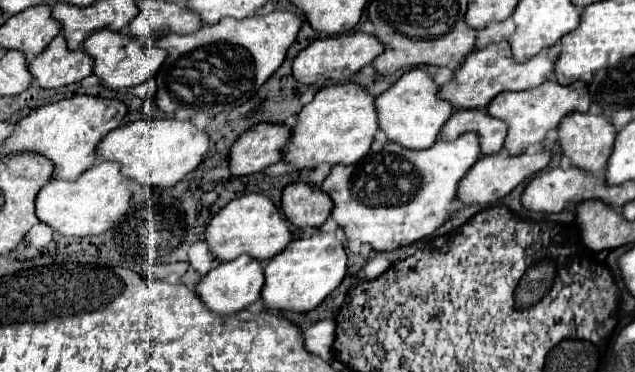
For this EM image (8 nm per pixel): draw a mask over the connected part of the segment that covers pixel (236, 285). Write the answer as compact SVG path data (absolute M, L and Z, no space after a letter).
M243 254L231 262L223 262L219 264L215 270L211 270L209 274L205 274L201 278L201 282L197 284L195 292L197 296L207 304L207 308L211 308L217 314L235 314L239 310L245 310L249 304L257 302L261 298L261 288L263 288L263 268L261 262Z

